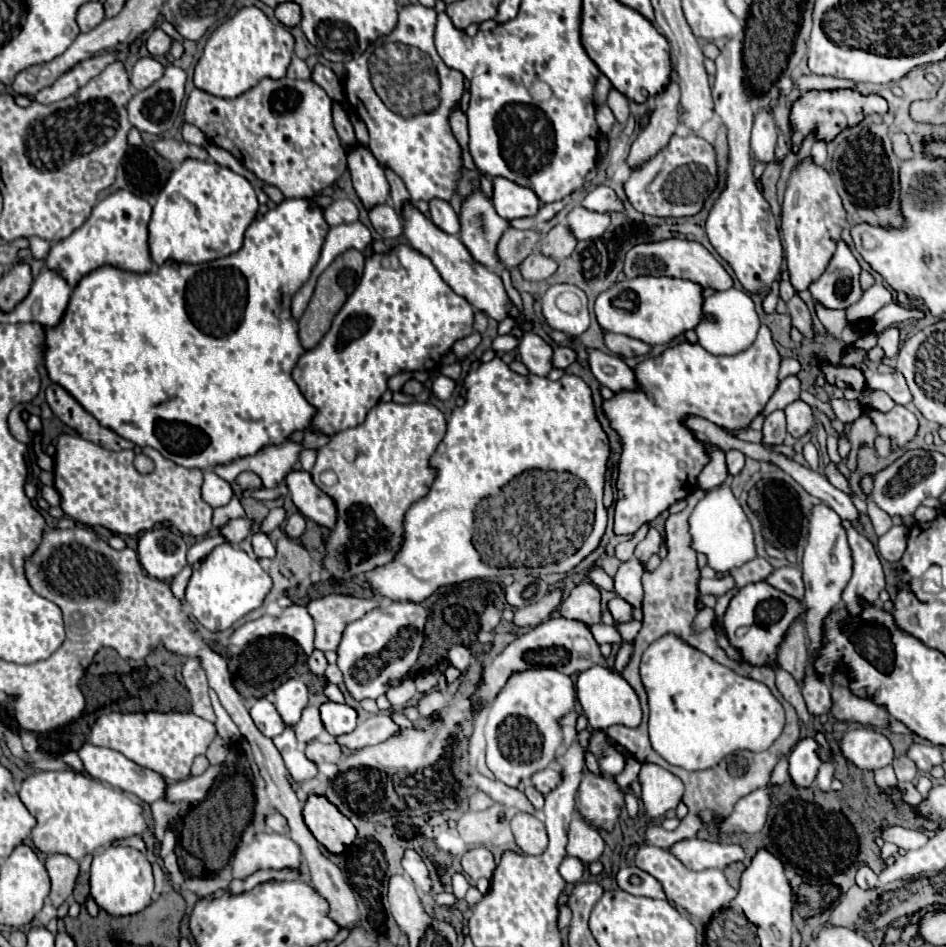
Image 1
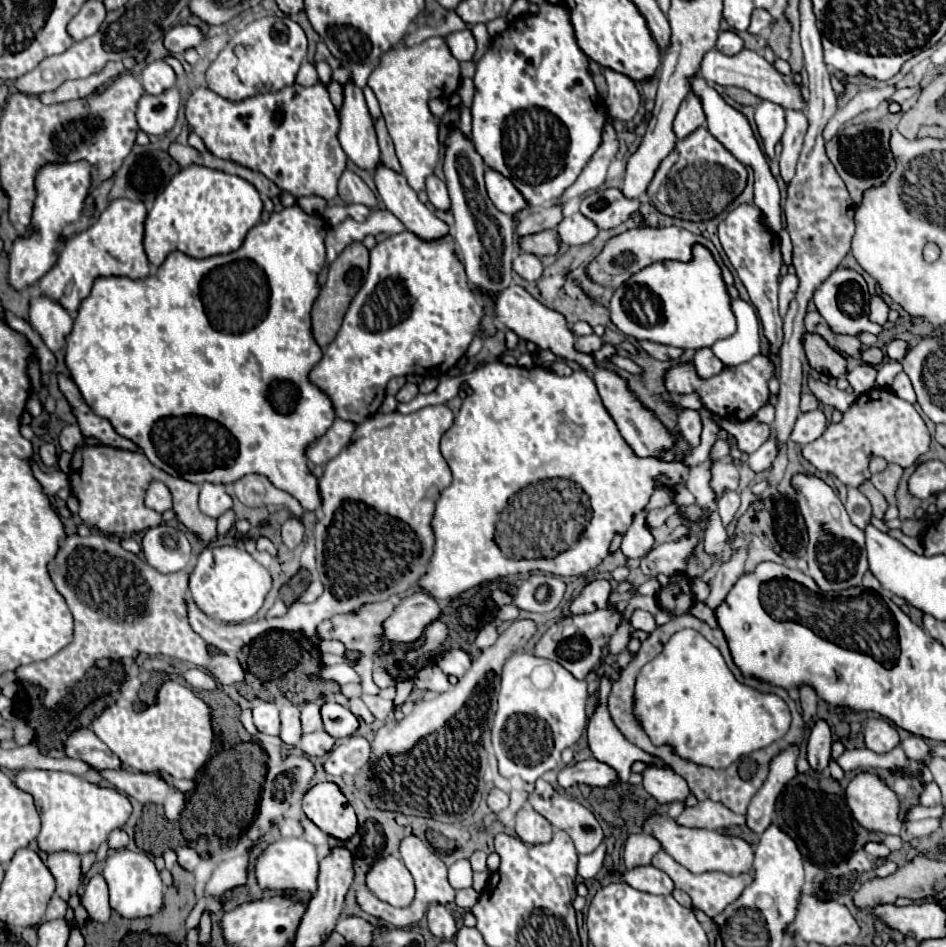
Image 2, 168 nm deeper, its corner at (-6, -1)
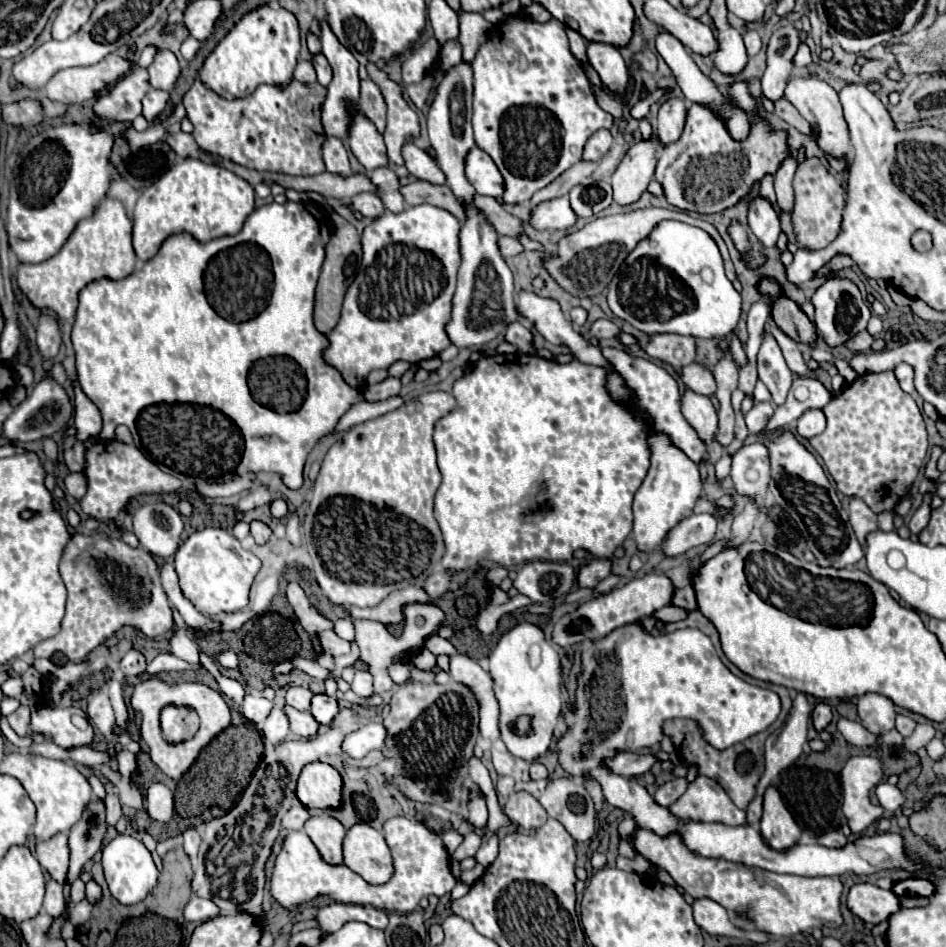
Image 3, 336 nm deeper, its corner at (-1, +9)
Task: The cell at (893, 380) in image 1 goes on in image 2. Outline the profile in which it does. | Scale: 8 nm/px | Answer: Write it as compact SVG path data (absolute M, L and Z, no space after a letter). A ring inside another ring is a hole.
M900 373L900 375L894 379L892 391L894 391L900 399L904 399L904 401L908 401L908 403L916 403L916 395L914 395L912 383L910 383L910 379L908 379L906 373Z

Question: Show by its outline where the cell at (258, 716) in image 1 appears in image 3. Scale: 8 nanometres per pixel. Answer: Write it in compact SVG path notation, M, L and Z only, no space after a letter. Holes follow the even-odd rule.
M247 693L243 699L243 717L249 719L251 723L261 723L269 715L273 703L261 695Z

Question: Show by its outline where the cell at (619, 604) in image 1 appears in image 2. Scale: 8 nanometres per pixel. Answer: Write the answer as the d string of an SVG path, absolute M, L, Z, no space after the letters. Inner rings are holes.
M636 609L636 611L632 613L630 625L632 625L634 629L642 629L642 631L646 631L646 633L650 633L650 631L656 629L654 617L652 617L648 611L642 611L642 609Z

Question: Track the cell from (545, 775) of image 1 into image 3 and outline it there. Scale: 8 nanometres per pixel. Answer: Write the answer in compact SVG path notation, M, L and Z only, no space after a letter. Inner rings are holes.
M617 753L615 759L607 759L605 765L625 777L633 777L633 775L643 775L647 773L653 765L657 763L657 757L651 753L639 755L639 753Z

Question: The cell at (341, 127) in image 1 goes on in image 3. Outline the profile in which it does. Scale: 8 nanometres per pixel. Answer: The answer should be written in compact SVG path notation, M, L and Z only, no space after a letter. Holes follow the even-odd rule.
M315 53L315 55L313 55L313 67L315 67L315 71L317 71L319 83L321 83L323 87L327 87L329 81L331 81L331 65L327 63L327 59L325 59L323 53Z

